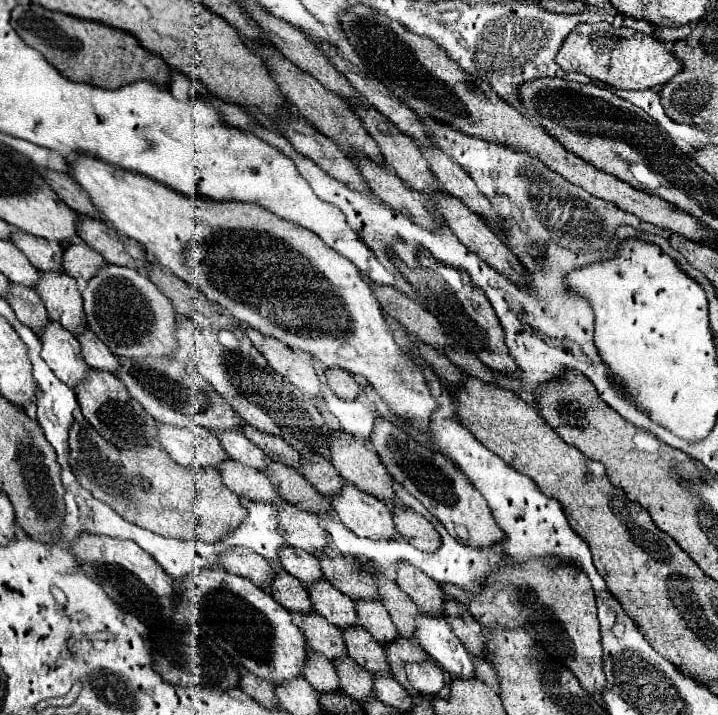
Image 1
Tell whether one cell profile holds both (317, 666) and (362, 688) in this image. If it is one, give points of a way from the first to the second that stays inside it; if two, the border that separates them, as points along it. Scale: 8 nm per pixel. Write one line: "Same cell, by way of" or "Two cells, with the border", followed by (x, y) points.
Two cells, with the border (334, 662), (336, 673), (340, 678), (341, 692)

